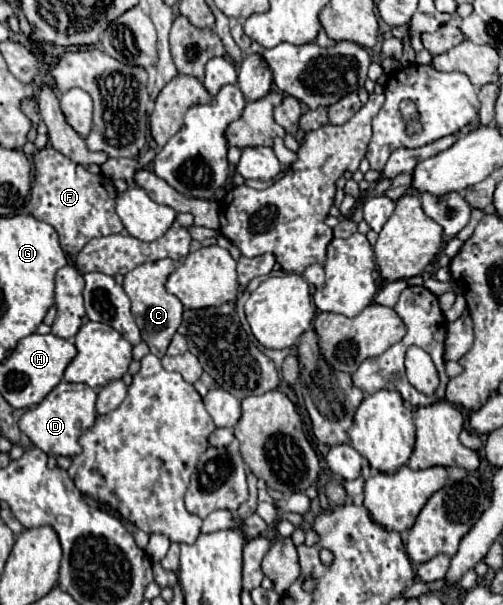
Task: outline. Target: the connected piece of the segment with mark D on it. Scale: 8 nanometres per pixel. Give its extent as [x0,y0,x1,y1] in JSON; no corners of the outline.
[19,380,97,458]

